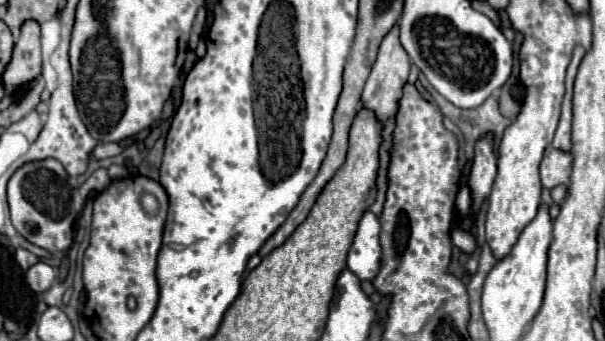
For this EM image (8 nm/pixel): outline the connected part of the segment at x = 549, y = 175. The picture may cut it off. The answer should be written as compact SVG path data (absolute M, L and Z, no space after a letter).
M549 146L545 150L543 162L541 162L541 182L543 182L543 186L551 190L559 184L569 184L571 164L573 164L571 152Z

